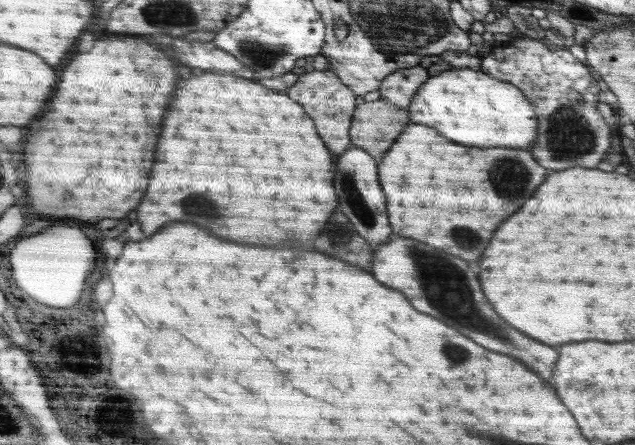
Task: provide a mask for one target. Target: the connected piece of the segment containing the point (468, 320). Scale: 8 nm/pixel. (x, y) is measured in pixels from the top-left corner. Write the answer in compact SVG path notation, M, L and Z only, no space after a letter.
M390 237L387 243L375 247L370 272L383 285L391 285L391 289L407 293L410 304L421 313L431 313L431 317L439 317L459 333L475 337L475 341L479 341L479 345L483 345L485 349L495 349L495 353L507 353L509 357L523 361L523 365L535 369L535 373L539 373L543 381L549 381L553 377L557 351L549 345L543 345L541 341L535 341L531 337L527 339L527 335L503 321L485 299L479 279L469 269L467 261L445 251L441 251L439 257L435 247L423 245L415 239Z

